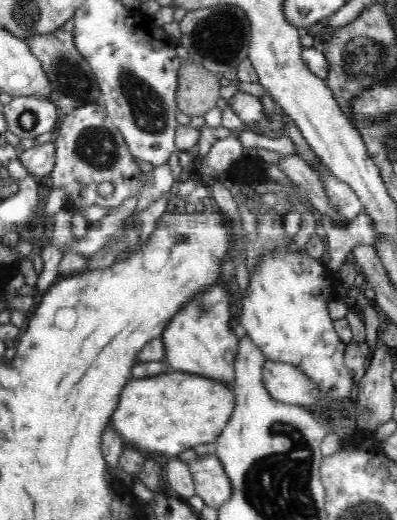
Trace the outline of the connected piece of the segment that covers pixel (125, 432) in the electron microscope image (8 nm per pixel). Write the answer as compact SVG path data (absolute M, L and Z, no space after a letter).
M166 371L155 377L132 379L119 395L119 403L110 417L123 443L131 443L135 449L148 453L163 453L177 456L185 449L202 443L215 442L227 425L235 407L234 388L221 381L183 371Z

